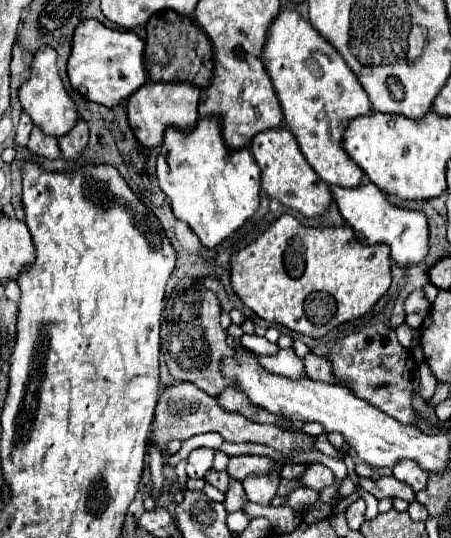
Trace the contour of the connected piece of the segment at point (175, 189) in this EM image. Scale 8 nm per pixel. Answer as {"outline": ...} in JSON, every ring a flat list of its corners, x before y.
{"outline":[[217,116,197,120,193,130,165,130,161,152,157,158,157,180,167,194,173,214,187,222,199,236,201,244,215,248,259,208,259,166,249,148,231,150,225,146,221,122]]}

